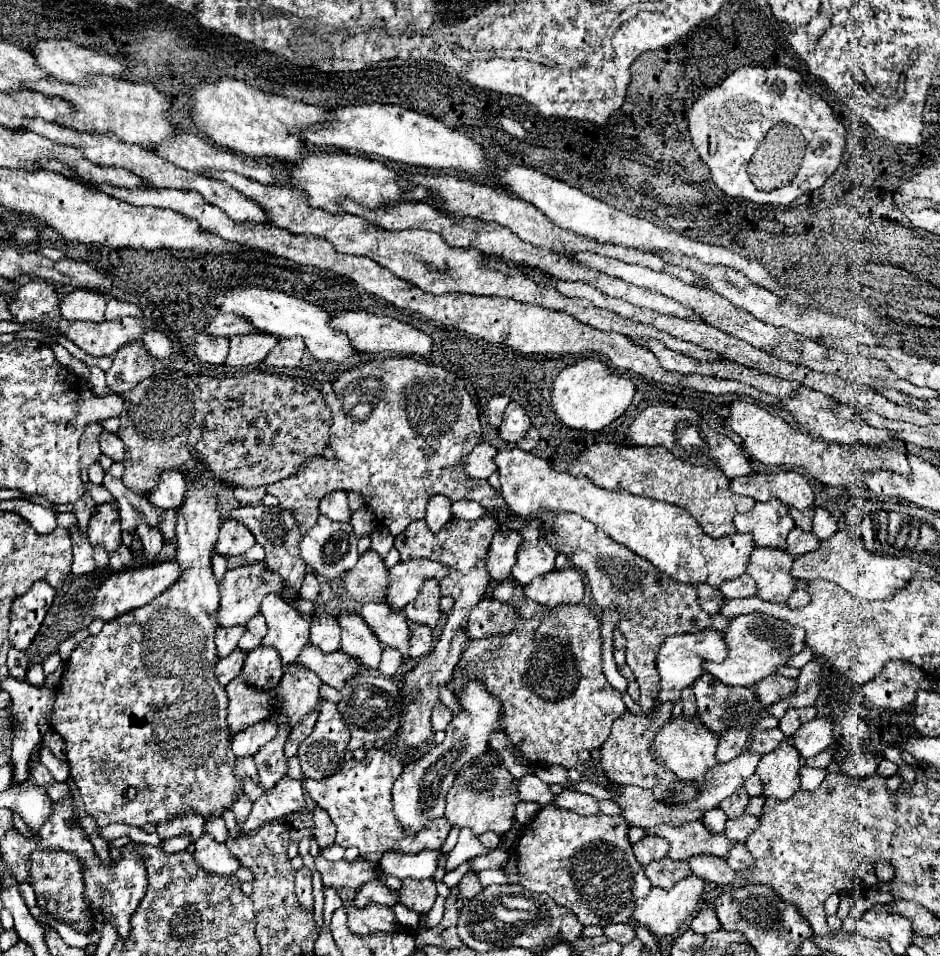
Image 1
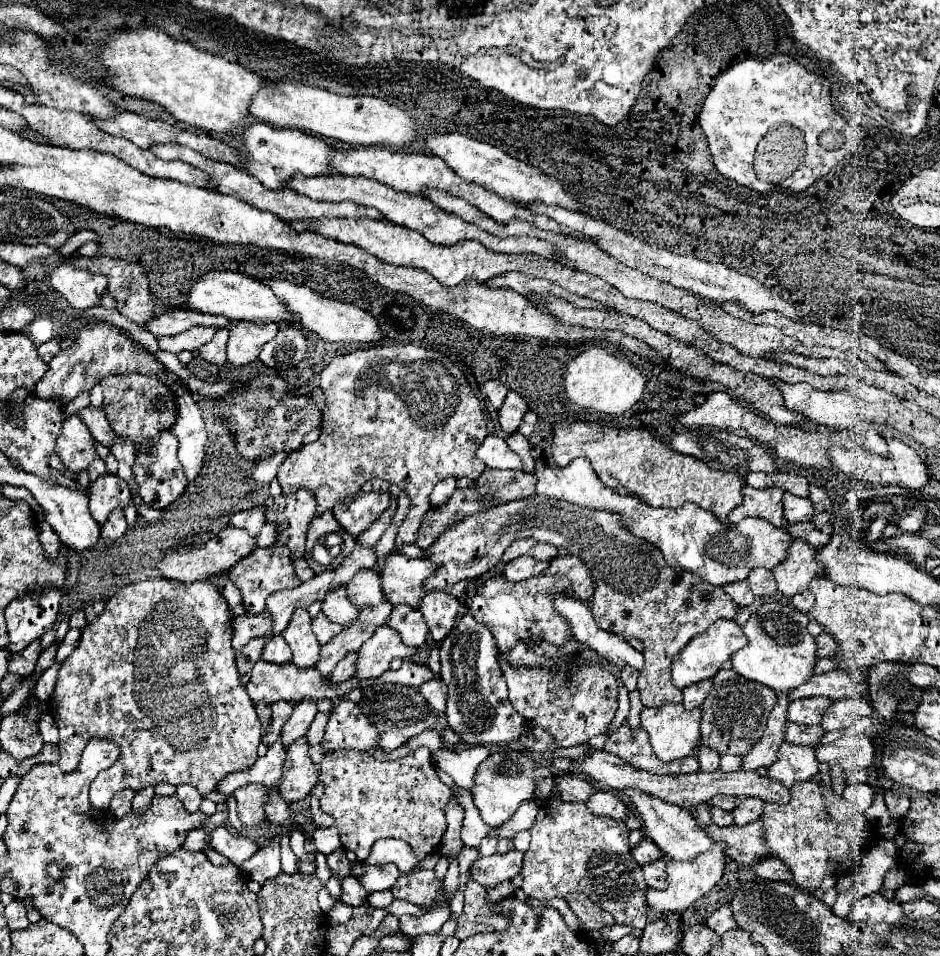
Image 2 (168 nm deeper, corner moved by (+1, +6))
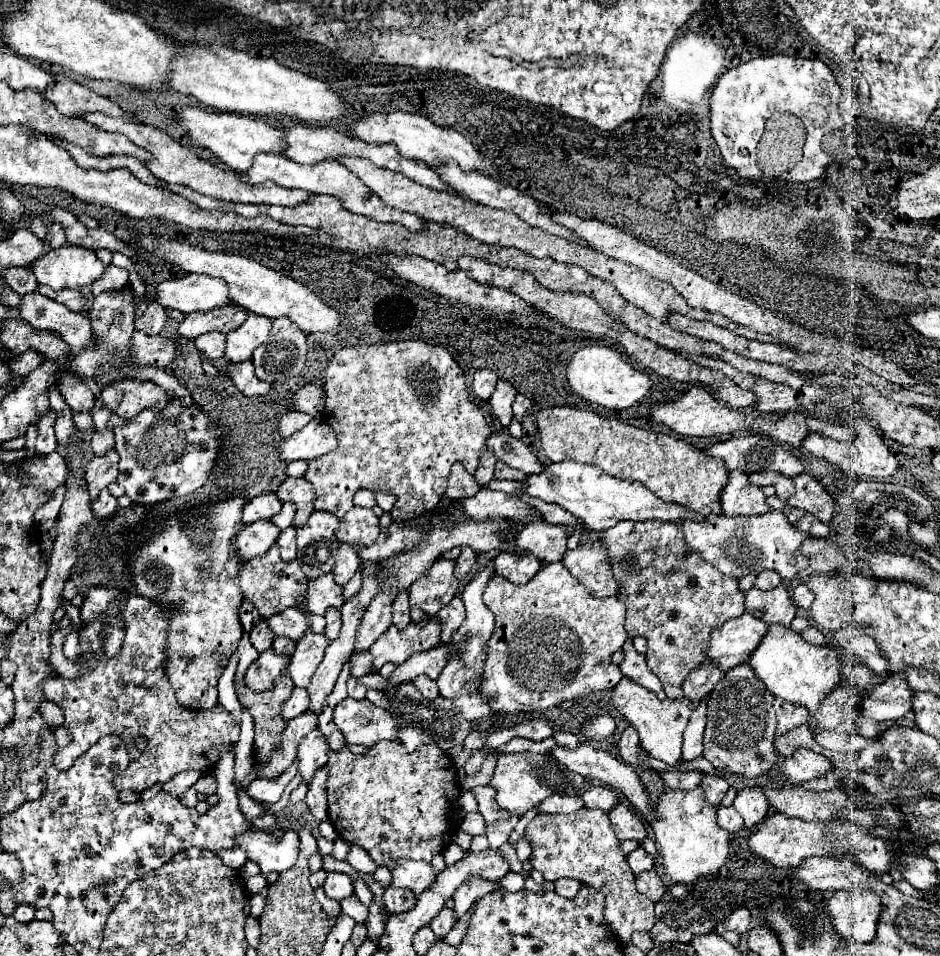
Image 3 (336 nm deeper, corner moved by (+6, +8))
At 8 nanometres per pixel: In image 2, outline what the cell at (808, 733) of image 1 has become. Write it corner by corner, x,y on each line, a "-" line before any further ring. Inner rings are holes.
845,698
845,700
835,700
829,708
827,714
823,714
823,730
833,732
833,730
843,730
853,724
855,718
859,716
871,716
871,706
863,698

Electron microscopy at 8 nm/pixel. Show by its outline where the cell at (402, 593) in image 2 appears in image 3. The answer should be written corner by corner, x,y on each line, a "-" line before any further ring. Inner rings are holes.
436,560
428,574
410,586
410,604
422,608
428,616
436,616
460,592
462,582
454,576
454,566
456,560

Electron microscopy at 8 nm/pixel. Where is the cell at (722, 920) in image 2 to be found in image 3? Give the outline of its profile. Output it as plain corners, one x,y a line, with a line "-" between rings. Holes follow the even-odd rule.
740,908
740,910
736,910
732,916
728,916
724,920
724,928
726,930
732,930
736,934
746,934
750,930
750,918
752,918
750,910

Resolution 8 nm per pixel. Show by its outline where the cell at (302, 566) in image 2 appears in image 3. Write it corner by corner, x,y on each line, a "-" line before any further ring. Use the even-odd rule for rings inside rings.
286,528
284,532
280,532
278,540
276,540
282,560
294,560
296,558
296,532
294,528

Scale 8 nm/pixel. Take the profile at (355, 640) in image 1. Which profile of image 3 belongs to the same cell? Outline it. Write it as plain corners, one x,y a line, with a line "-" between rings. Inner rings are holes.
324,574
308,582
306,610
310,614
324,614
328,608
342,608
342,586
338,586
332,574

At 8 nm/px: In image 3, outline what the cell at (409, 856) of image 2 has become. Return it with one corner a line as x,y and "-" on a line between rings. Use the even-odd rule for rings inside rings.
350,846
350,852
346,854
346,862
358,870
358,872
374,872
378,868
378,864
370,858
370,854
366,850
362,850
360,846

